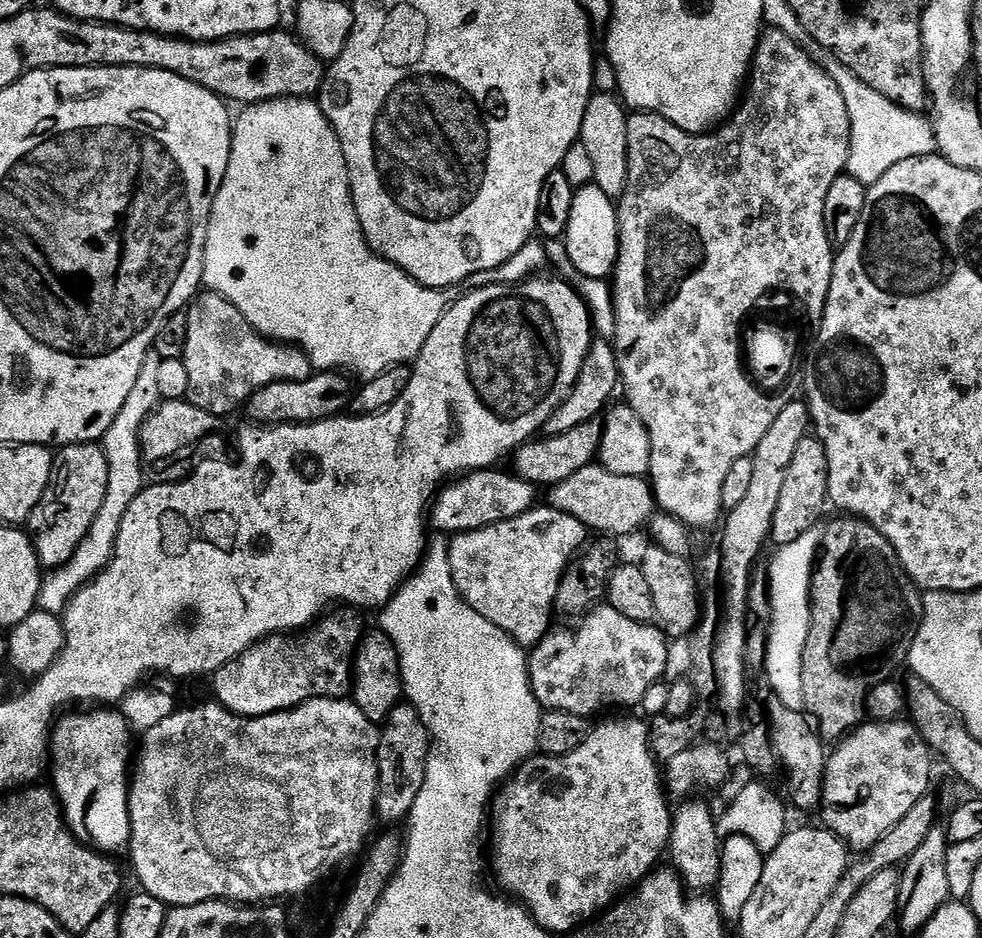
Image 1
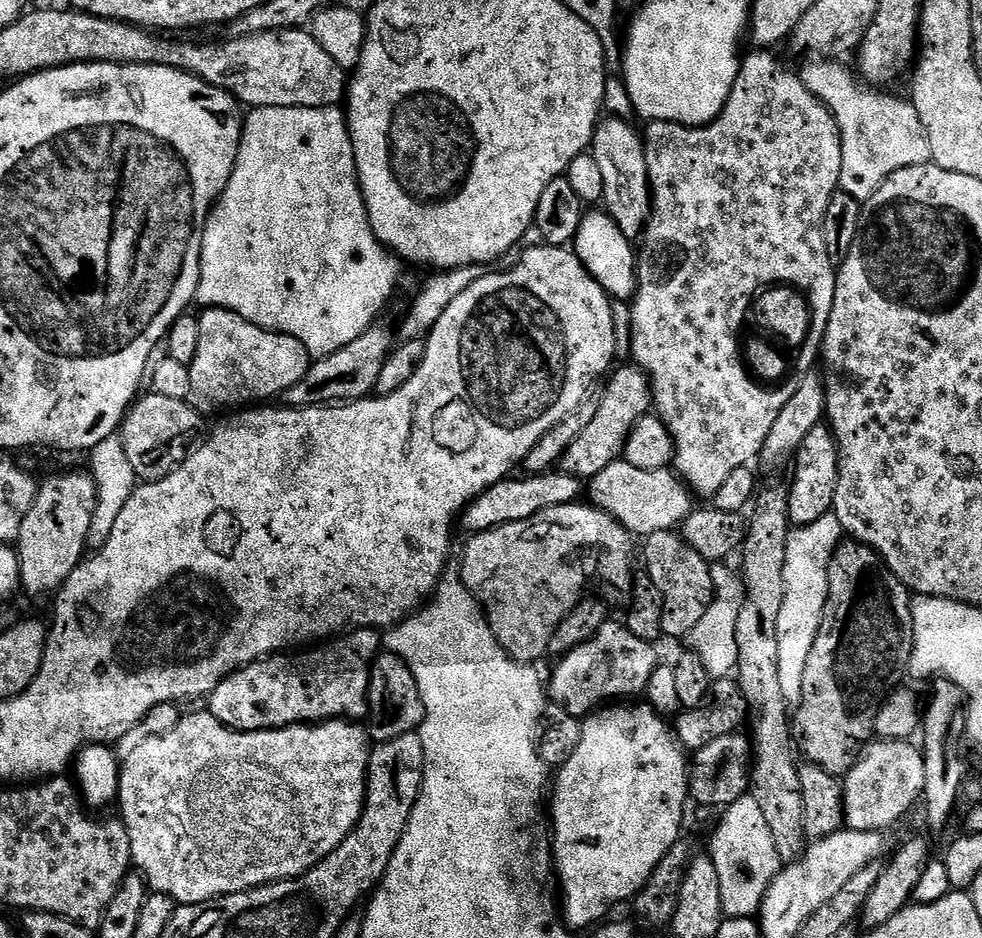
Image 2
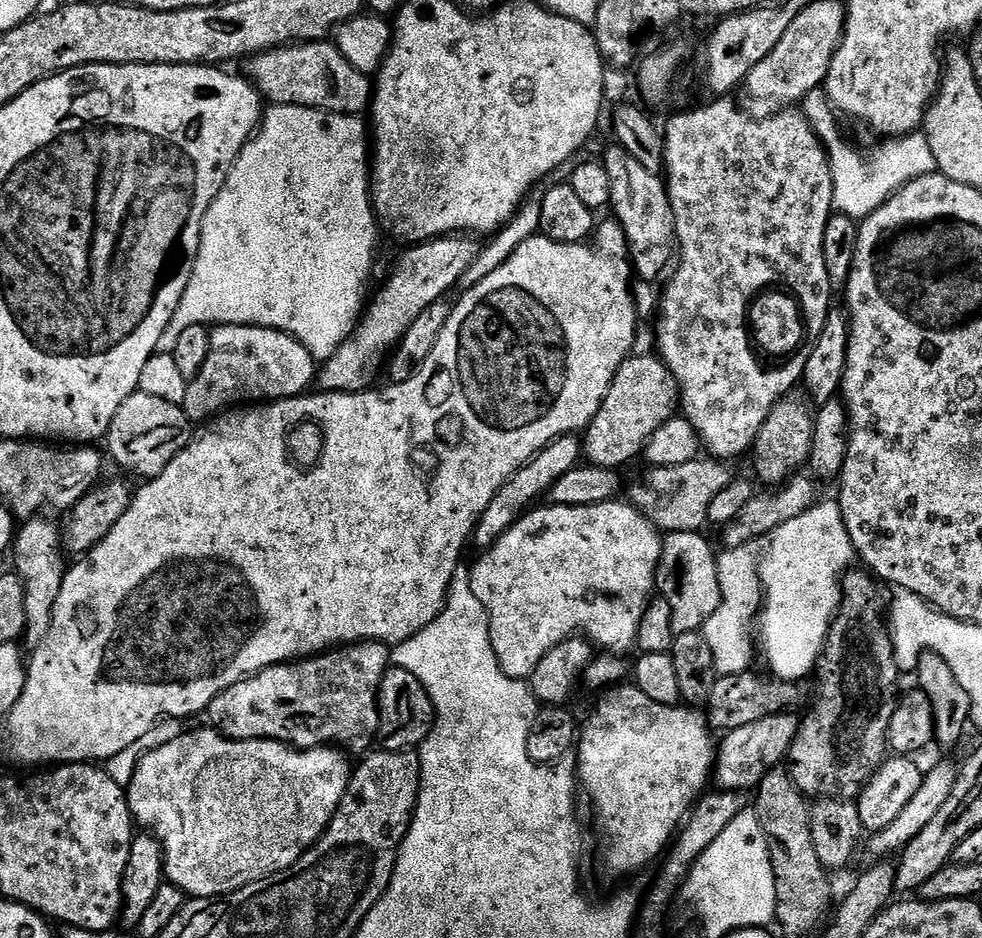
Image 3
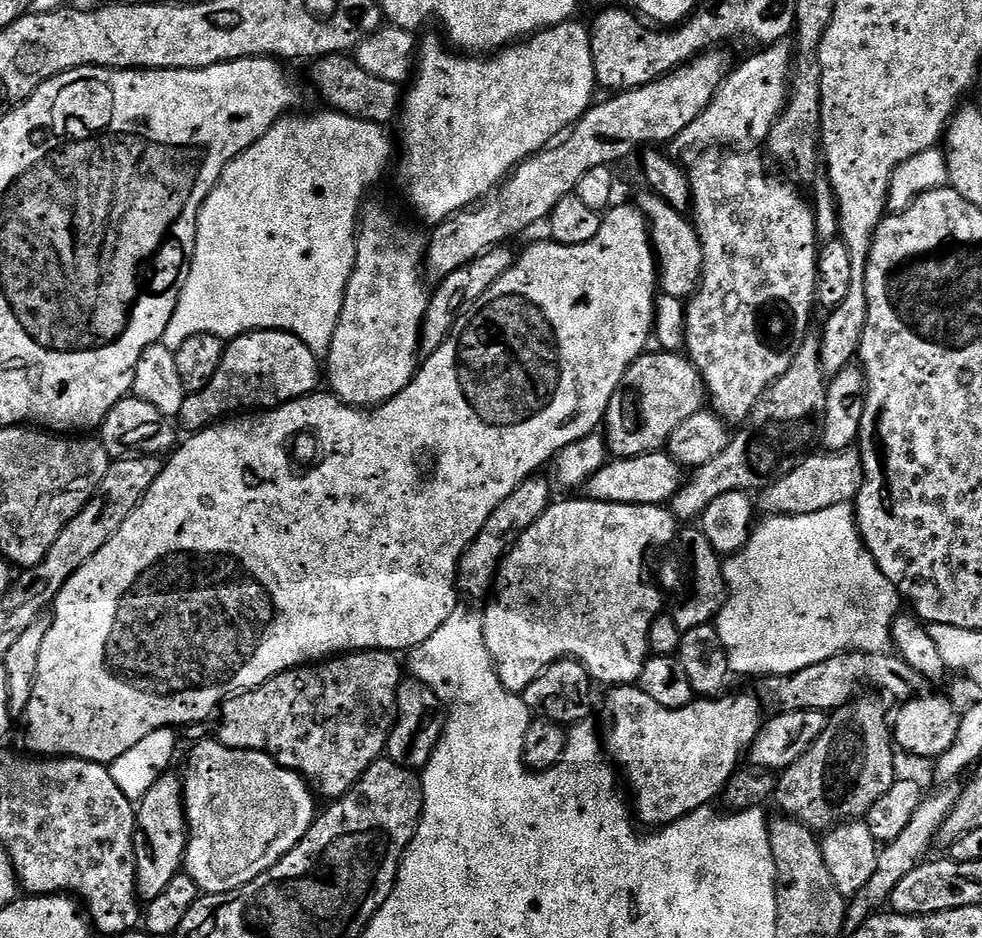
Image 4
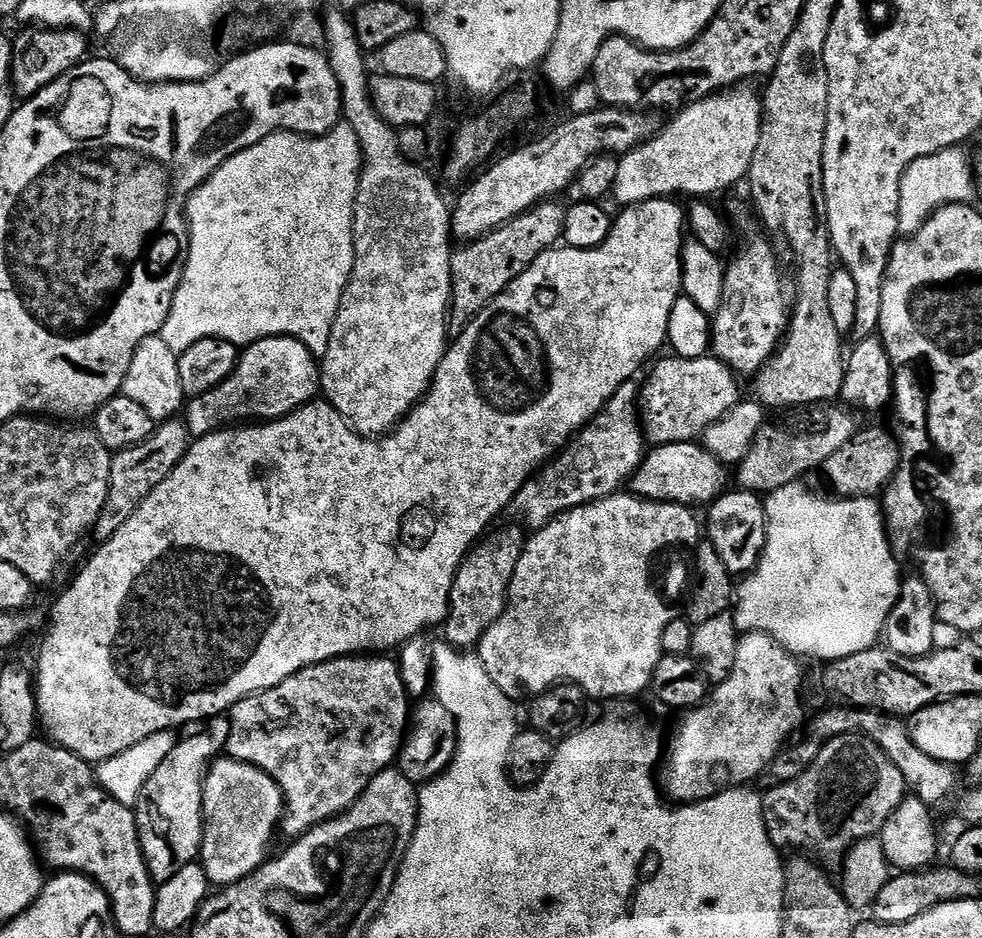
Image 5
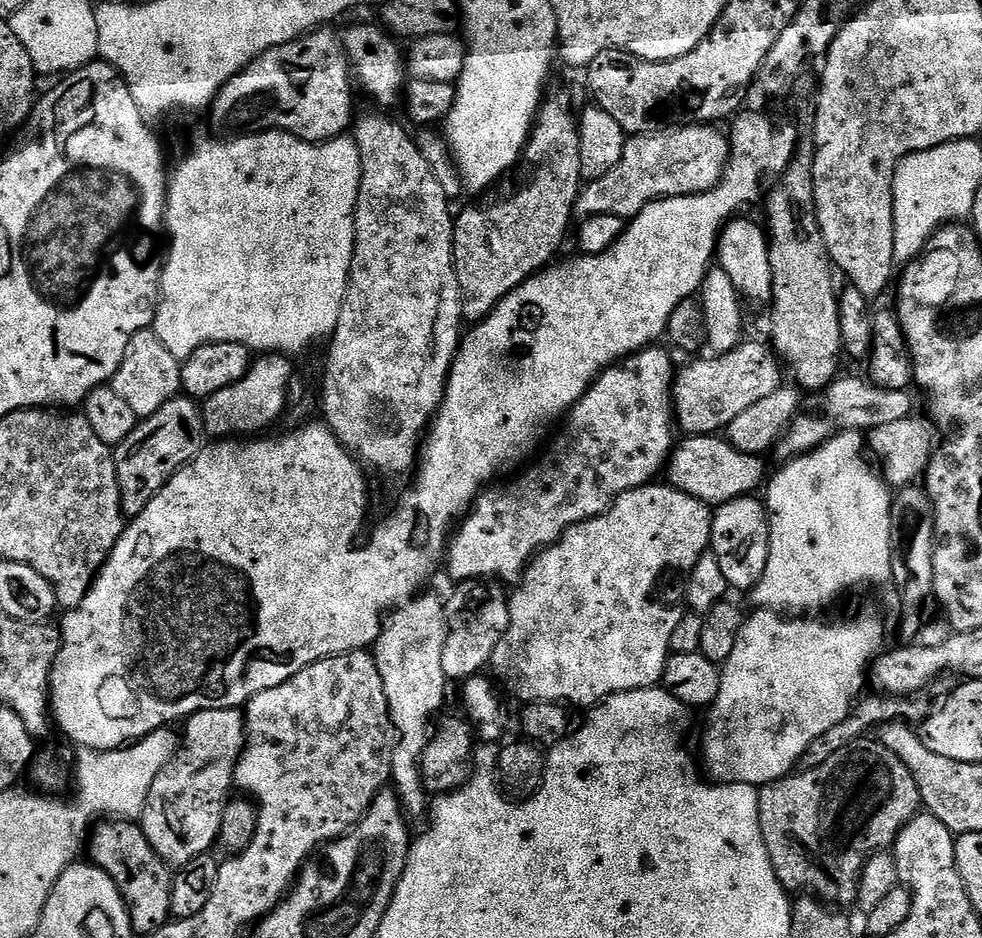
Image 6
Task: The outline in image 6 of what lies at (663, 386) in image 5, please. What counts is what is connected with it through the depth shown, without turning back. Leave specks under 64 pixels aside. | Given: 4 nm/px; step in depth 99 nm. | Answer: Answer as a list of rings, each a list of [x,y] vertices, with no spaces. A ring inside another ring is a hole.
[[[749,339],[747,342],[741,342],[739,346],[733,350],[733,352],[725,352],[719,358],[712,358],[716,360],[696,360],[692,364],[692,368],[684,368],[675,373],[674,383],[672,385],[672,407],[674,409],[674,420],[678,425],[679,431],[680,428],[684,431],[684,434],[688,436],[710,436],[713,434],[720,434],[727,429],[728,425],[730,425],[744,410],[748,410],[750,406],[754,406],[755,403],[763,400],[770,396],[770,394],[774,394],[775,391],[782,386],[782,380],[780,380],[780,372],[782,376],[782,364],[778,359],[775,351],[767,343],[759,344],[758,341]]]

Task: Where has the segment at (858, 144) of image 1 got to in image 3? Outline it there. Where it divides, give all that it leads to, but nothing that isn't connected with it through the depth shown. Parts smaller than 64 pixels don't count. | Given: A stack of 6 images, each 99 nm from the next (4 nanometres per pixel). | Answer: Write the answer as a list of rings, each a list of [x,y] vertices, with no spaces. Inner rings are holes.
[[[823,87],[810,90],[810,94],[804,96],[802,111],[828,150],[830,174],[834,182],[832,207],[841,216],[848,216],[857,222],[862,221],[871,212],[878,210],[878,206],[885,204],[898,189],[914,182],[914,178],[930,176],[936,172],[934,154],[930,150],[930,142],[925,138],[923,131],[917,130],[908,136],[881,139],[880,145],[869,156],[863,156],[854,145],[847,144],[832,129],[834,109],[828,103],[828,96]]]

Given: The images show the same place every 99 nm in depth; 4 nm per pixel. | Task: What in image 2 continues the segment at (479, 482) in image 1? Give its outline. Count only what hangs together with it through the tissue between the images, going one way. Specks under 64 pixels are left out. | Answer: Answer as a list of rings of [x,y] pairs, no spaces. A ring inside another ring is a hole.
[[[549,470],[547,472],[538,472],[528,474],[523,477],[525,480],[516,480],[517,478],[505,478],[500,480],[494,486],[490,486],[488,491],[482,493],[477,500],[472,501],[467,508],[460,514],[458,521],[459,527],[465,528],[465,533],[475,534],[485,532],[491,528],[497,528],[510,522],[522,522],[526,518],[534,518],[534,514],[542,514],[542,510],[550,510],[554,506],[566,506],[575,504],[582,496],[582,482],[577,476],[571,476],[559,470]]]

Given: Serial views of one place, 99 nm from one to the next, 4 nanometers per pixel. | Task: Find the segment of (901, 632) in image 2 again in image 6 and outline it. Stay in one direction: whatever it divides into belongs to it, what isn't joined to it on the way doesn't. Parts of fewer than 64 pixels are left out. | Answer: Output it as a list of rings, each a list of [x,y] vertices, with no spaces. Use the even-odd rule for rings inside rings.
[[[860,742],[846,750],[838,750],[838,754],[830,754],[830,758],[826,758],[826,762],[822,762],[822,766],[801,771],[799,773],[801,776],[799,774],[786,776],[782,782],[765,784],[759,789],[762,838],[766,842],[766,850],[768,851],[768,857],[772,860],[776,877],[780,880],[780,885],[784,887],[785,892],[789,894],[811,894],[815,899],[828,906],[855,905],[858,886],[860,885],[860,875],[868,859],[877,856],[880,852],[891,849],[900,831],[921,811],[922,805],[918,794],[918,786],[914,782],[910,770],[901,760],[894,758],[894,754],[885,752],[879,742],[868,743]]]

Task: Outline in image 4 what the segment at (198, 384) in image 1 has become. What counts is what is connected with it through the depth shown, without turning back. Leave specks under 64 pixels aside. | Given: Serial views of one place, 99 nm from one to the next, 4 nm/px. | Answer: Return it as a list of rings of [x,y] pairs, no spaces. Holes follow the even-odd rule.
[[[247,332],[244,336],[233,336],[225,343],[222,362],[218,362],[218,370],[214,378],[197,392],[185,395],[182,410],[178,417],[179,423],[188,427],[189,433],[200,432],[221,418],[231,417],[233,414],[244,414],[249,410],[271,410],[281,404],[289,404],[303,396],[311,396],[321,387],[322,364],[307,346],[294,334],[289,332]]]

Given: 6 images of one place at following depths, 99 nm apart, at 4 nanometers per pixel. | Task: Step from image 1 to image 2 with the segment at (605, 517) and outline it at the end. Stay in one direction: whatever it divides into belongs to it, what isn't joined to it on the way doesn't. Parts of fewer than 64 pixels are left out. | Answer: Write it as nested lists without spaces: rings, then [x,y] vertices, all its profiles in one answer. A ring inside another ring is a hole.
[[[623,458],[610,462],[610,466],[606,466],[606,470],[594,474],[594,478],[587,481],[586,496],[589,496],[587,499],[590,501],[591,507],[605,512],[610,518],[614,518],[636,538],[679,529],[686,517],[694,511],[693,493],[671,467],[662,470],[638,470],[638,466],[630,466],[630,462]]]

